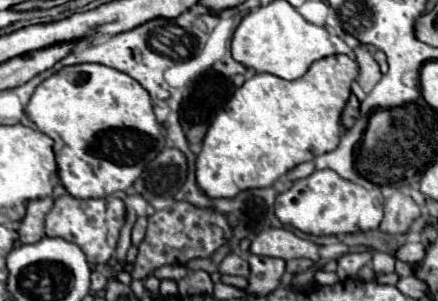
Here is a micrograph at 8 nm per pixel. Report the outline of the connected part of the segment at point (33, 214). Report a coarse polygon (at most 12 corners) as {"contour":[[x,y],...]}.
{"contour":[[53,198],[29,202],[19,240],[39,242],[45,236],[45,214]]}

